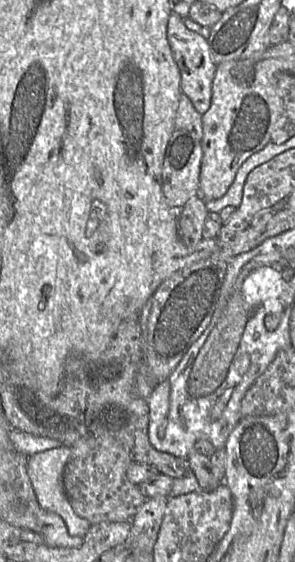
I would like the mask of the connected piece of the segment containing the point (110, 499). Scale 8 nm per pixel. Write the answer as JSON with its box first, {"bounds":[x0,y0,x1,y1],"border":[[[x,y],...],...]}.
{"bounds":[63,437,147,525],"border":[[[89,437],[70,447],[63,484],[74,512],[91,525],[100,522],[131,521],[147,497],[138,484],[128,480],[126,472],[134,463],[124,446],[112,437]]]}

